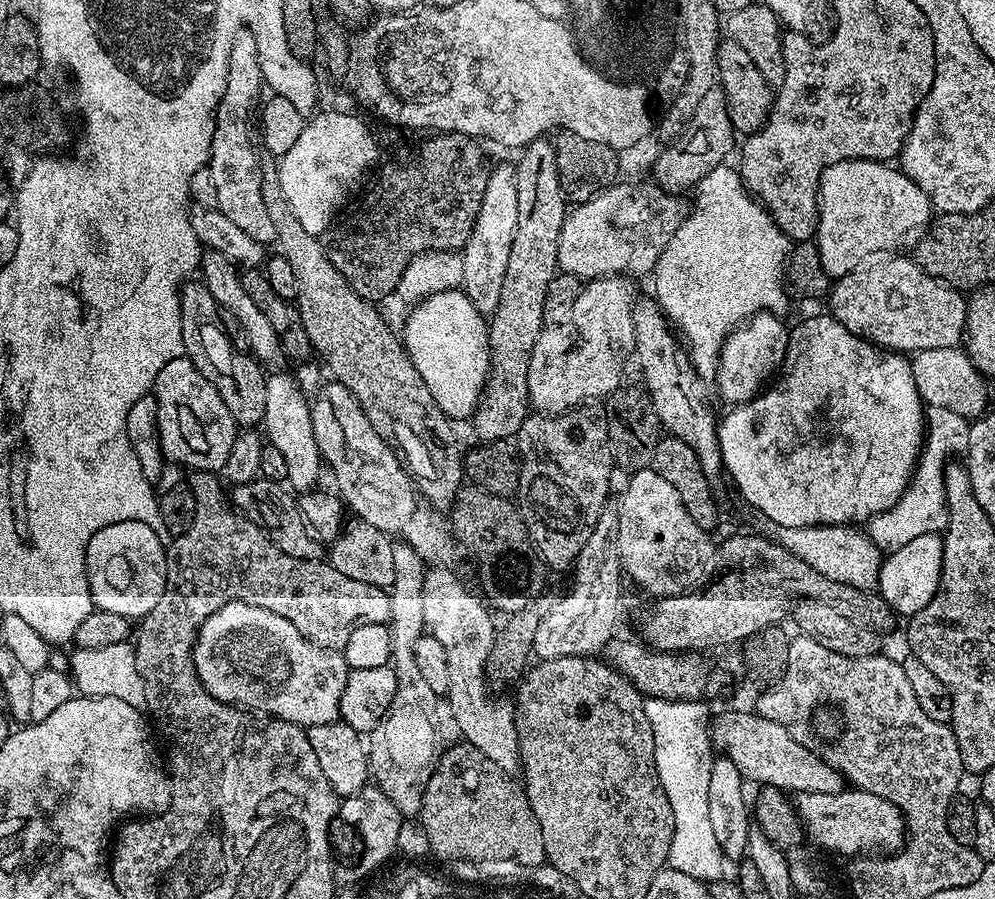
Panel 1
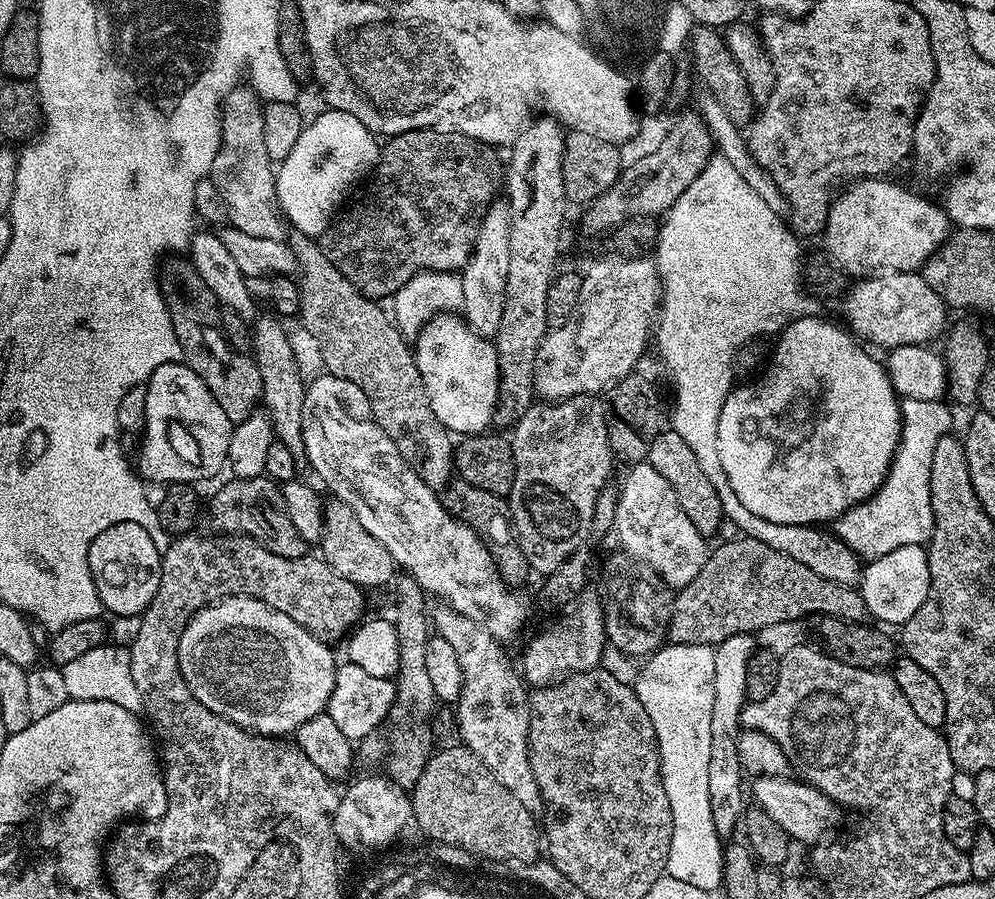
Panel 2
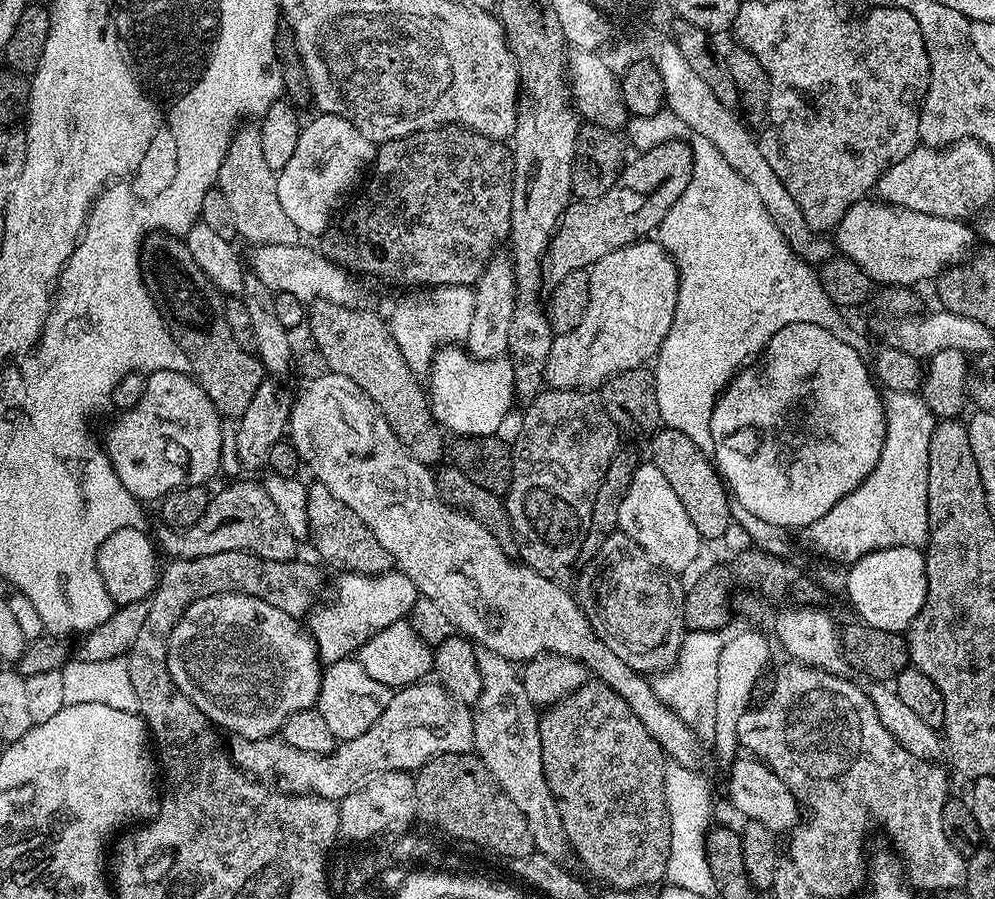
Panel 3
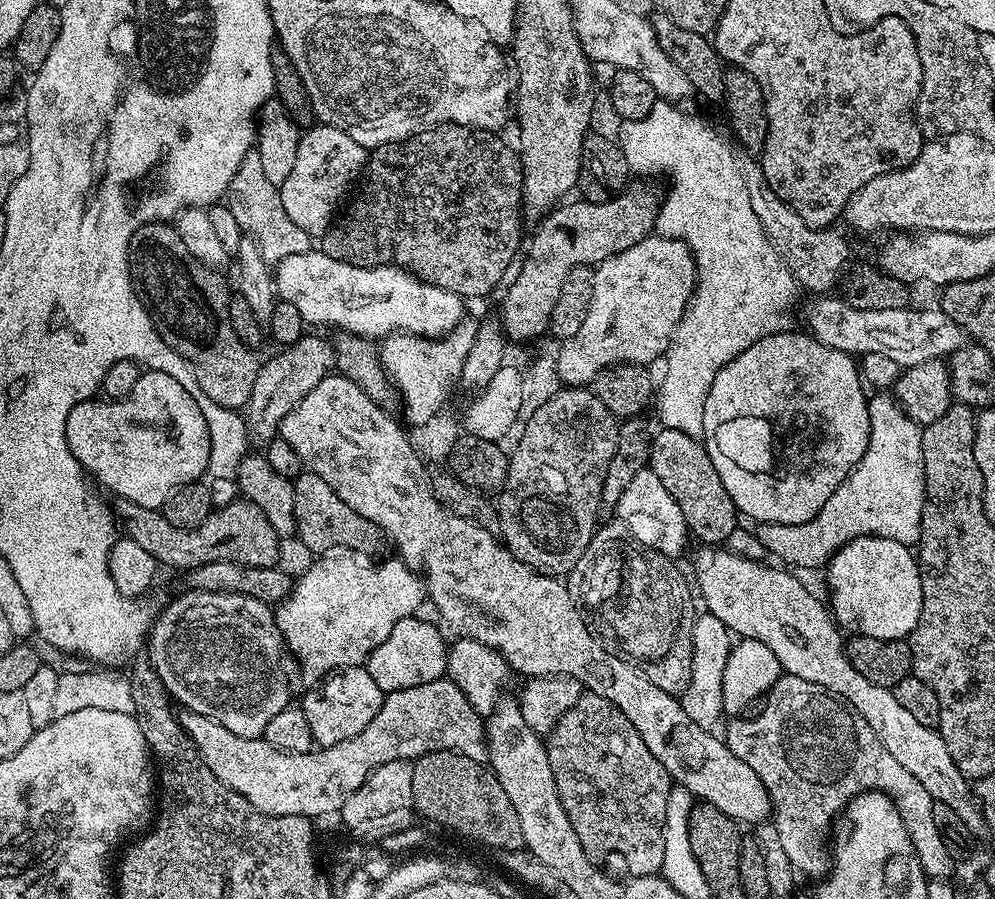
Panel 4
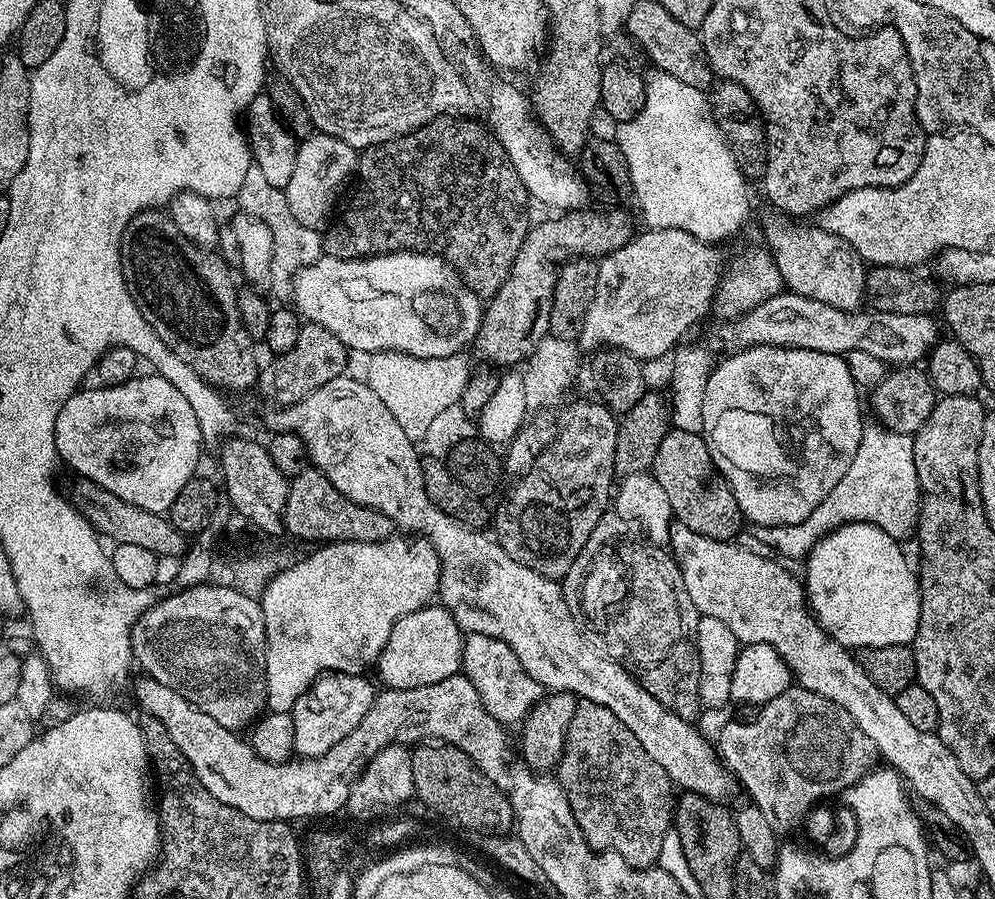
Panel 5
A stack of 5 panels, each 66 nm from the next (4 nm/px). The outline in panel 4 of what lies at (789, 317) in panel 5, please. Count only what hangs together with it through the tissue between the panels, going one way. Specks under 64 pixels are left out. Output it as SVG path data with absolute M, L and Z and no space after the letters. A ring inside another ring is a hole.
M824 294L819 298L812 298L808 304L808 309L804 312L804 320L808 323L806 325L807 331L814 339L836 350L842 350L849 354L863 354L865 352L883 354L884 357L898 362L898 366L903 370L918 366L918 362L947 358L966 342L962 326L958 326L958 322L951 320L938 306L932 306L932 308L909 306L898 310L858 310L847 304L843 298L836 297L835 300L834 297L835 295L832 294Z

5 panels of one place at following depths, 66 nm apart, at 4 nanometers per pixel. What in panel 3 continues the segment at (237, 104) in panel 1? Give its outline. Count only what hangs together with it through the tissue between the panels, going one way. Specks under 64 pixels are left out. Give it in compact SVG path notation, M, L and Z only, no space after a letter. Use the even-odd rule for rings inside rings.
M252 122L237 127L220 167L218 186L222 194L226 194L226 202L230 202L237 237L241 241L249 240L249 245L290 246L301 243L302 234L298 226L294 226L294 222L290 222L290 217L286 215L286 210L282 210L276 178L277 173L270 170L266 157L262 155L259 127Z

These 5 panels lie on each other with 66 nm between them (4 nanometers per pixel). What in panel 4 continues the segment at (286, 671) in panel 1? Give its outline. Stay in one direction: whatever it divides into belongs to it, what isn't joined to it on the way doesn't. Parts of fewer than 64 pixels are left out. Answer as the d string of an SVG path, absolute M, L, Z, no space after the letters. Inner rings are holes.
M188 590L185 593L165 607L150 629L146 652L152 655L152 667L177 705L184 704L180 706L187 711L197 712L226 726L230 734L238 734L242 738L263 737L270 718L290 704L288 684L280 673L280 663L286 657L286 645L276 625L275 611L265 601L237 592Z

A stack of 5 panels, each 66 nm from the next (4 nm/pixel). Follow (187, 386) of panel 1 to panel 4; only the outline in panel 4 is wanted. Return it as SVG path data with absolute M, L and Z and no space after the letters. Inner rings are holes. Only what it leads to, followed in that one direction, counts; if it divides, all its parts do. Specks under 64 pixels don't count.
M168 370L141 371L134 390L130 390L130 394L126 394L126 398L122 398L121 400L93 398L83 400L81 404L74 406L74 410L70 410L70 418L66 418L66 442L68 443L68 448L72 451L72 456L78 458L78 462L83 466L84 471L99 481L101 485L104 483L113 492L113 497L121 500L129 500L138 506L146 506L147 508L163 509L164 503L168 500L168 495L175 488L199 481L203 477L200 475L203 472L207 473L210 468L208 459L210 458L210 450L212 449L212 436L208 433L208 420L204 416L201 401L197 397L191 396L186 390L186 386L182 386L182 382L178 382L178 378Z

